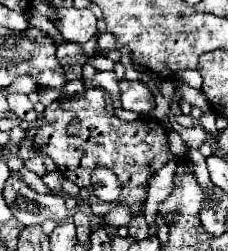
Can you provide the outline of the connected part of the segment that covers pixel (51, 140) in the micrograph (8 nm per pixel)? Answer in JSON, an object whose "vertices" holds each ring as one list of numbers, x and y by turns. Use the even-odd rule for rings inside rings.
{"vertices":[[89,88,79,96,71,96,65,100,57,100,51,106,45,108,45,118,47,124,39,128,35,136,35,144,47,154,59,168,59,172,73,180,79,188,89,190,89,204,93,208,93,214,104,216,107,204,99,200,93,194,91,186,91,174,93,166,107,166,109,170,115,172,119,182,125,182,121,190,121,199,118,202,127,204,131,216,141,216,143,214,143,204,147,198,147,182,149,178,165,166,171,158,175,156,169,150,169,138,167,130,153,122,153,120,135,120,135,122,123,122,117,116,107,112,107,102,105,102,105,90,103,88],[79,120,81,132,79,134,69,134,69,122]]}

